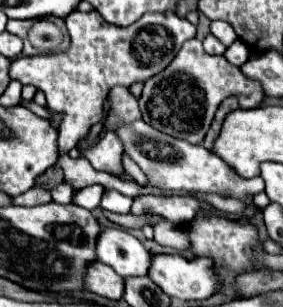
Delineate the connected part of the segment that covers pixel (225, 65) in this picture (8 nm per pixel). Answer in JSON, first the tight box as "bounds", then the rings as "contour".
{"bounds":[138,37,264,143],"contour":[[[194,37],[182,45],[178,55],[160,75],[154,75],[144,85],[144,91],[138,101],[142,119],[154,129],[178,139],[186,139],[188,143],[202,143],[218,105],[228,95],[238,95],[240,107],[248,109],[258,107],[264,97],[258,81],[252,81],[242,75],[242,71],[230,65],[224,57],[208,55],[202,49],[202,41]]]}

